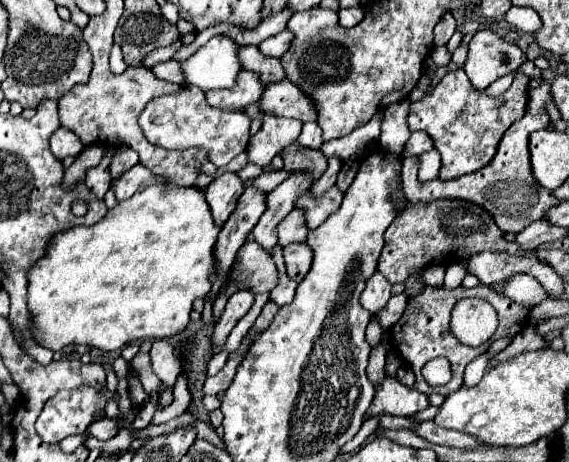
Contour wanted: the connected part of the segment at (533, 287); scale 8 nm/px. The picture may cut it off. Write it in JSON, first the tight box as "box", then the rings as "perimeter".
{"box":[503,273,547,307],"perimeter":[[[521,273],[521,275],[515,275],[507,287],[503,289],[503,293],[513,299],[517,305],[527,305],[527,307],[533,307],[533,305],[539,305],[547,293],[545,289],[539,285],[539,281],[535,281],[535,277],[527,275],[527,273]]]}

